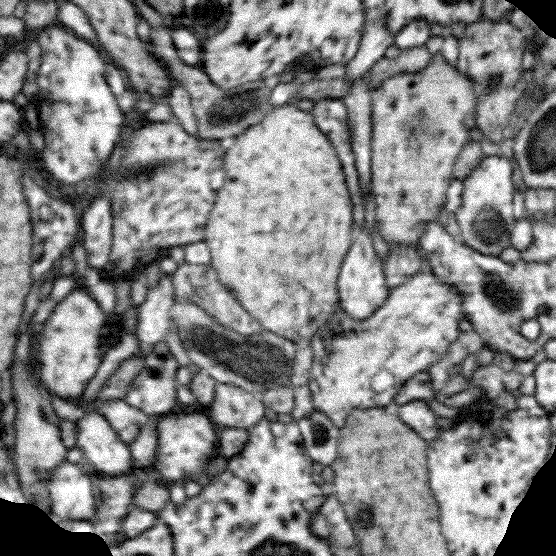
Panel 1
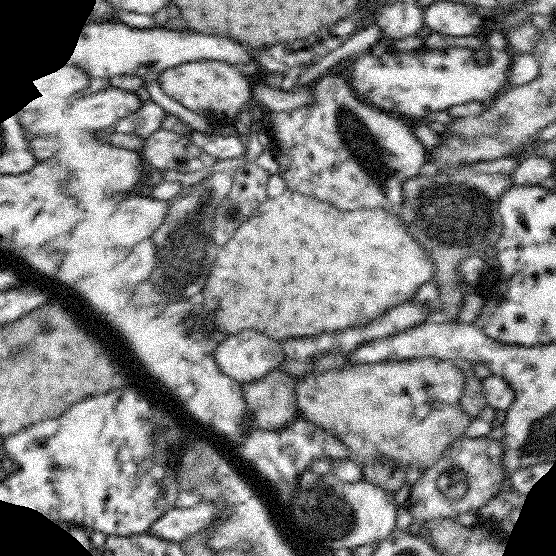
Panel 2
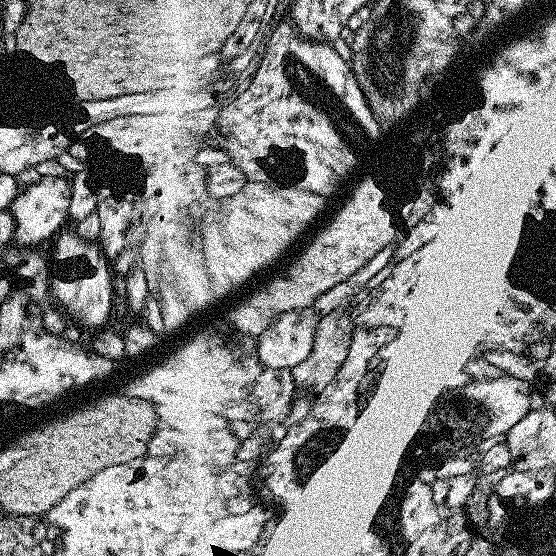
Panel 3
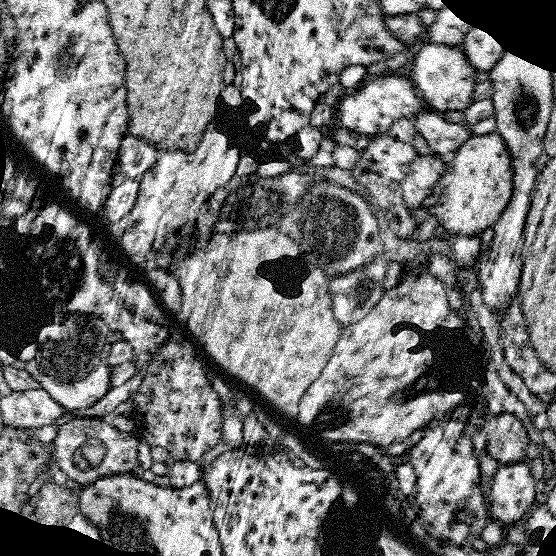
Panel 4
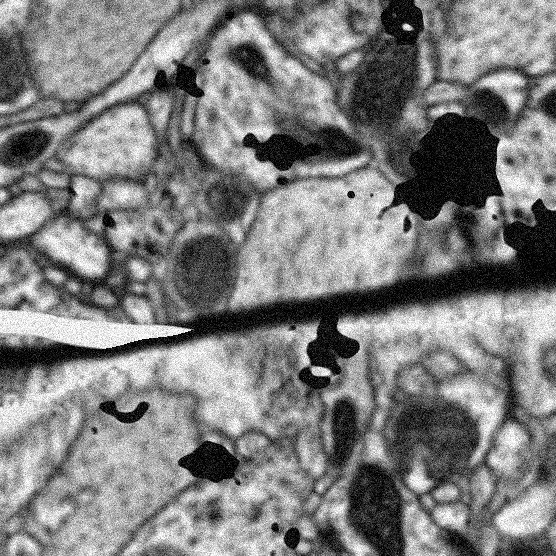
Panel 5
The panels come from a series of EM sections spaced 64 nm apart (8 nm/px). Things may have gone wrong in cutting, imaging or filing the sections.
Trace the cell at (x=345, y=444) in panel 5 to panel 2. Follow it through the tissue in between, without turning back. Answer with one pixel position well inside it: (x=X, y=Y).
(x=270, y=404)

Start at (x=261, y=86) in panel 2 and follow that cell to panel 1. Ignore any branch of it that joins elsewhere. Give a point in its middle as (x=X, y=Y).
(x=96, y=224)

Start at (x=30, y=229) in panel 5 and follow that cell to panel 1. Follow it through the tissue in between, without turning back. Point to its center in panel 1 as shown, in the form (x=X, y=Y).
(x=108, y=454)

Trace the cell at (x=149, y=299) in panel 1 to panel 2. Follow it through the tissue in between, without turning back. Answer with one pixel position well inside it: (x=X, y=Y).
(x=221, y=148)

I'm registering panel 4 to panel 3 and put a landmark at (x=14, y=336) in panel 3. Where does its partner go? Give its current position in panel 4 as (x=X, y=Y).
(x=351, y=36)

